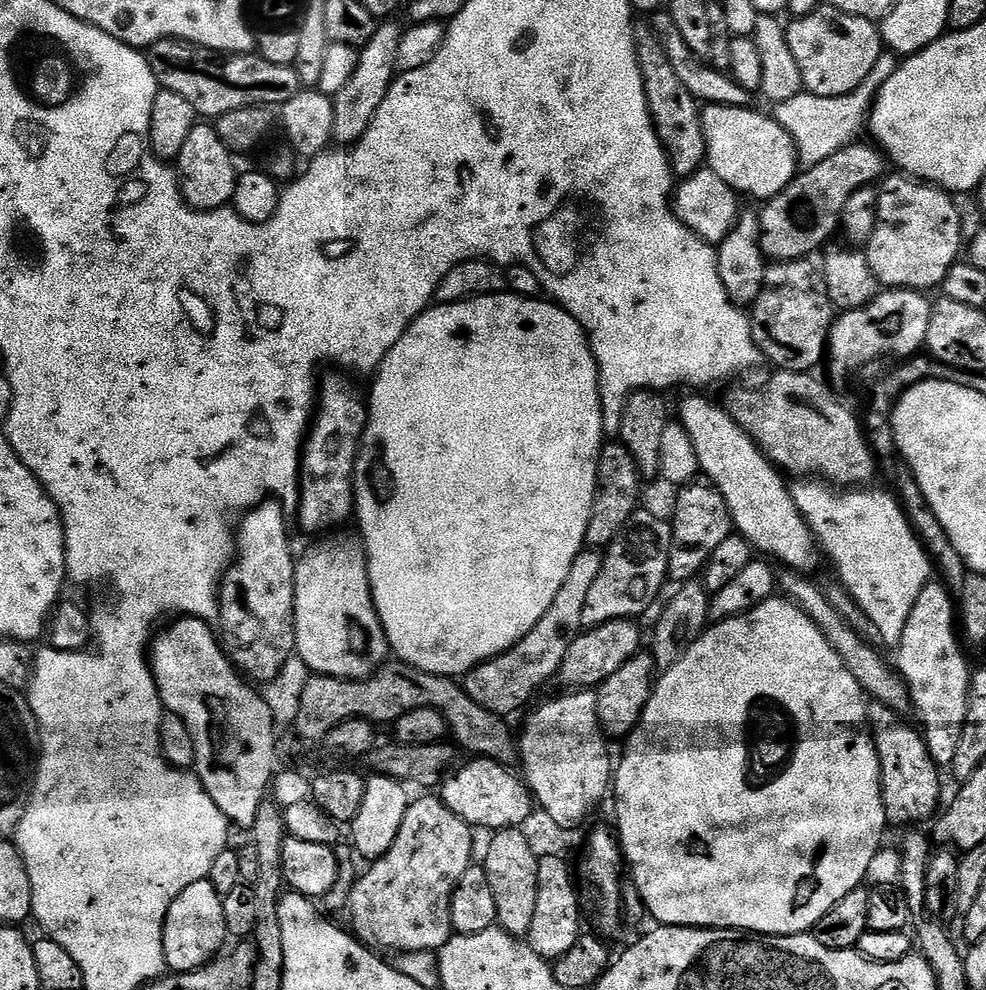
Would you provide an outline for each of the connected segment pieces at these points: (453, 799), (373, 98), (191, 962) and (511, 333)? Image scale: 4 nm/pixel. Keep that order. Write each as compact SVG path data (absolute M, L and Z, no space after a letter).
M472 758L469 761L469 764L461 763L455 770L449 771L439 785L438 795L444 805L454 810L454 814L458 814L458 818L465 820L473 830L489 828L489 833L495 834L505 828L524 826L532 816L532 808L534 812L534 797L528 791L527 783L517 773L516 777L508 772L512 770L497 760Z
M396 22L381 23L374 38L370 38L370 42L359 49L360 61L350 82L334 97L334 140L337 145L351 146L363 138L397 75L396 59L402 28L392 23Z
M206 879L186 886L170 906L164 923L164 962L173 973L193 972L216 959L224 940L229 939L226 930L226 914L222 914L224 897L214 890Z
M505 290L505 291L502 291L502 292L499 292L499 293L498 293L498 294L494 294L494 295L493 295L493 296L479 296L479 297L478 297L478 298L474 298L474 299L473 299L473 300L463 300L463 301L462 301L462 302L454 302L454 303L453 303L453 304L436 304L436 305L435 305L435 306L430 306L430 307L429 307L429 308L427 308L427 309L426 309L426 310L425 310L425 311L424 311L424 312L423 312L423 313L422 313L422 315L420 315L420 316L419 316L419 317L418 317L418 319L417 319L417 320L415 320L415 321L414 321L414 322L413 322L413 323L412 323L412 324L411 324L411 325L410 325L410 326L409 326L409 328L408 328L408 329L407 329L407 330L406 330L406 334L402 334L402 338L398 338L398 342L397 342L397 343L396 343L396 345L395 345L395 346L393 346L393 347L392 347L392 349L391 349L391 350L390 350L390 354L386 354L386 358L385 358L385 359L384 359L384 361L382 361L382 363L381 363L381 364L380 364L380 367L379 367L379 369L378 369L378 371L377 371L377 372L376 372L376 373L375 373L375 376L374 376L374 379L376 379L376 381L374 381L374 382L373 382L373 384L372 384L372 396L371 396L371 392L370 392L370 395L369 395L369 396L368 396L368 397L367 397L367 400L366 400L366 403L367 403L367 405L368 405L368 425L366 425L366 427L365 427L365 428L364 428L364 441L363 441L363 442L361 442L361 443L360 443L360 453L359 453L359 454L358 454L358 458L357 458L357 459L356 459L356 475L355 475L355 477L354 477L354 487L355 487L355 490L356 490L356 502L355 502L355 505L354 505L354 520L355 520L355 523L357 523L357 522L358 522L358 523L360 523L360 532L361 532L361 534L360 534L360 533L359 533L359 535L360 535L360 536L361 536L361 537L362 537L362 543L363 543L363 545L364 545L364 550L365 550L365 552L367 552L367 554L368 554L368 577L369 577L369 578L370 578L370 582L371 582L371 583L372 583L372 601L374 601L374 603L375 603L375 604L376 604L376 613L378 613L378 614L379 614L379 615L380 615L380 621L381 621L381 622L382 622L382 626L383 626L383 627L384 627L384 633L385 633L385 634L386 634L386 638L387 638L387 639L388 639L388 647L389 647L389 649L391 649L391 651L392 651L392 652L393 652L393 653L395 653L395 655L396 655L396 652L397 652L397 654L398 654L398 655L400 655L400 656L397 656L397 657L399 657L399 659L400 659L400 660L401 660L401 661L403 661L403 663L406 663L406 664L412 664L412 665L413 665L413 666L414 666L414 667L415 667L415 668L420 668L420 669L422 669L422 671L423 671L423 672L429 672L429 673L430 673L430 674L438 674L438 675L439 675L439 676L451 676L451 677L453 677L453 678L460 678L460 677L463 677L463 675L464 675L464 673L465 673L465 672L468 672L468 671L470 671L470 670L471 670L471 669L472 669L472 668L476 668L476 667L477 667L477 666L479 666L479 664L483 664L483 663L484 663L484 661L486 661L486 660L490 660L490 659L492 659L492 657L493 657L493 656L500 656L500 655L502 655L502 653L503 653L503 652L504 652L504 651L506 651L506 649L507 649L507 648L512 648L512 647L513 647L513 646L514 646L514 645L516 645L516 644L517 644L517 643L518 643L518 642L519 642L519 640L520 640L520 639L521 639L521 638L523 638L523 636L525 636L525 635L526 635L526 634L530 634L530 630L534 630L534 626L535 626L535 625L536 625L536 623L537 623L537 622L538 622L538 618L542 618L542 614L546 614L546 610L550 610L550 602L554 602L554 597L556 597L556 595L558 595L558 590L562 590L562 582L566 582L566 574L570 574L570 566L574 566L574 558L578 558L578 554L579 554L579 553L580 553L580 552L583 552L583 551L585 551L585 548L586 548L586 545L585 545L585 543L584 543L584 539L585 539L585 538L586 538L586 526L587 526L587 525L588 525L588 523L589 523L589 522L590 522L590 514L591 514L591 513L592 513L592 503L593 503L593 502L594 502L594 498L595 498L595 497L596 497L596 472L597 472L597 470L599 470L599 468L600 468L600 449L601 449L601 447L602 447L602 445L603 445L603 444L604 444L604 443L605 443L605 440L606 440L606 437L605 437L605 435L604 435L604 408L603 408L603 407L602 407L602 406L601 406L601 405L600 405L600 375L599 375L599 374L598 374L598 366L597 366L597 365L596 365L596 359L595 359L595 358L594 358L594 354L593 354L593 353L592 353L592 348L591 348L591 347L590 347L590 346L589 346L589 345L588 345L588 333L587 333L587 332L585 332L585 331L584 331L584 328L583 328L583 326L581 326L581 325L580 325L580 324L579 324L579 322L577 322L577 321L576 321L576 320L575 320L575 319L574 319L574 317L573 317L573 316L572 316L572 315L571 315L571 314L569 314L569 313L568 313L568 311L567 311L567 310L565 310L565 308L562 308L562 307L560 307L560 305L559 305L559 304L557 304L557 303L555 303L555 302L553 302L553 301L552 301L552 300L551 300L551 299L548 299L548 298L533 298L533 297L530 297L530 296L517 296L517 295L516 295L516 293L515 293L515 292L513 292L513 291L511 291L511 290Z

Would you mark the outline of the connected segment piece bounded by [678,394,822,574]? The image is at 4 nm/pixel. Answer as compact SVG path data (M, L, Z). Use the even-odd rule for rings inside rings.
M704 394L688 395L692 396L680 404L678 423L690 434L703 479L722 494L735 531L749 540L757 553L767 554L773 561L781 560L785 569L812 574L822 561L822 549L798 506L794 506L789 485L784 485L785 477L764 455L760 445L752 441L752 436L738 426L727 408L707 400Z

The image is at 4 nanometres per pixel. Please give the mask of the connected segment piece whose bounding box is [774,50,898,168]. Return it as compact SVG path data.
M891 50L881 52L874 70L866 74L862 86L858 86L850 94L842 94L834 98L822 98L810 91L799 92L794 98L775 105L774 119L780 123L782 130L790 134L796 147L799 163L804 168L818 166L818 162L826 162L830 154L838 154L846 146L857 143L861 139L860 131L865 131L870 120L872 105L882 86L894 74L898 67L898 56Z

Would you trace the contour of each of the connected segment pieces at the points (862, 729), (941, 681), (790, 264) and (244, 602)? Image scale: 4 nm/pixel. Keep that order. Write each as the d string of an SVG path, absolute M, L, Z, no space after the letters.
M787 598L767 600L762 602L762 606L750 610L746 614L717 620L705 628L704 633L692 643L690 650L686 650L684 657L657 679L650 702L640 719L640 725L632 731L631 736L627 737L626 743L623 745L623 747L625 746L624 757L618 760L614 768L614 796L616 792L616 824L614 823L614 828L618 833L620 850L626 861L627 871L628 868L632 871L629 872L630 879L638 886L638 894L642 894L642 902L647 915L653 916L656 919L655 923L660 926L673 924L679 928L734 928L761 936L798 936L811 933L817 922L826 918L826 914L830 914L832 907L838 902L842 902L842 898L846 898L846 894L850 894L850 890L861 887L865 883L864 879L867 878L868 871L872 868L872 863L876 860L876 855L880 852L880 843L884 840L884 828L889 827L884 799L880 793L880 759L868 726L869 703L869 697L864 695L862 686L858 686L858 678L854 678L854 674L850 674L850 670L846 670L846 662L842 662L842 658L838 658L834 646L830 646L830 642L826 642L822 630L818 630L818 626L814 626L814 622L810 618L806 618L806 614L802 614L800 607Z
M930 582L918 594L918 602L914 602L914 610L910 610L910 618L906 618L906 630L902 630L902 638L895 649L895 667L908 683L908 692L912 696L912 705L915 713L920 714L924 723L922 735L930 750L930 758L934 758L937 766L951 766L954 762L954 753L958 750L958 741L962 738L962 730L966 722L968 709L968 685L970 683L970 667L960 653L960 644L956 641L958 628L952 625L954 620L954 600L948 588L943 583Z
M811 259L782 260L772 262L765 267L764 285L758 294L755 304L750 308L750 319L752 321L752 337L760 348L761 357L768 360L779 371L802 372L805 374L816 370L826 356L828 347L828 335L832 329L834 319L834 307L830 294L827 292L827 282L824 273L819 267L812 265Z
M271 498L265 500L263 504L259 504L252 511L243 513L241 520L244 521L241 524L239 521L238 527L235 529L236 555L232 563L229 564L228 570L224 574L224 579L220 581L220 615L218 617L218 624L224 627L222 647L227 652L229 660L252 682L257 682L256 680L267 682L278 678L282 666L286 666L286 662L293 659L296 651L296 560L294 559L294 552L292 556L291 546L288 545L288 524L284 521L284 516L286 516L286 509Z

